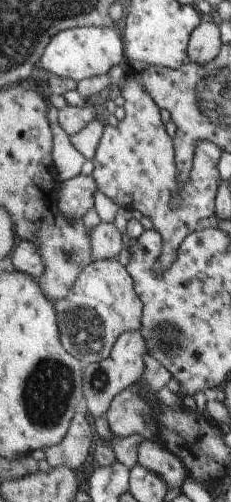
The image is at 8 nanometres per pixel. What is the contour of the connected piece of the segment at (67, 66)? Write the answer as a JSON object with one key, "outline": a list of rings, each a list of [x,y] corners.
{"outline":[[[100,26],[76,27],[58,33],[48,43],[45,54],[42,55],[42,67],[52,74],[79,82],[99,75],[109,75],[112,67],[122,68],[126,64],[125,59],[125,41],[114,29]]]}

